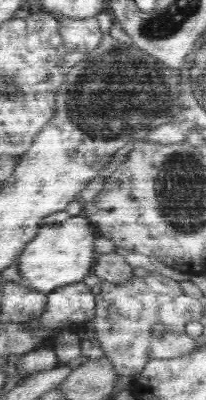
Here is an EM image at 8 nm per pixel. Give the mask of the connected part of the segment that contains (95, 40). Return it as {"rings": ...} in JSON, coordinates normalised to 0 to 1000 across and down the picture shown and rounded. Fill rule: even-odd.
{"rings":[[[286,40],[277,48],[306,110],[335,133],[374,128],[417,135],[481,115],[500,83],[461,40],[393,48]]]}

